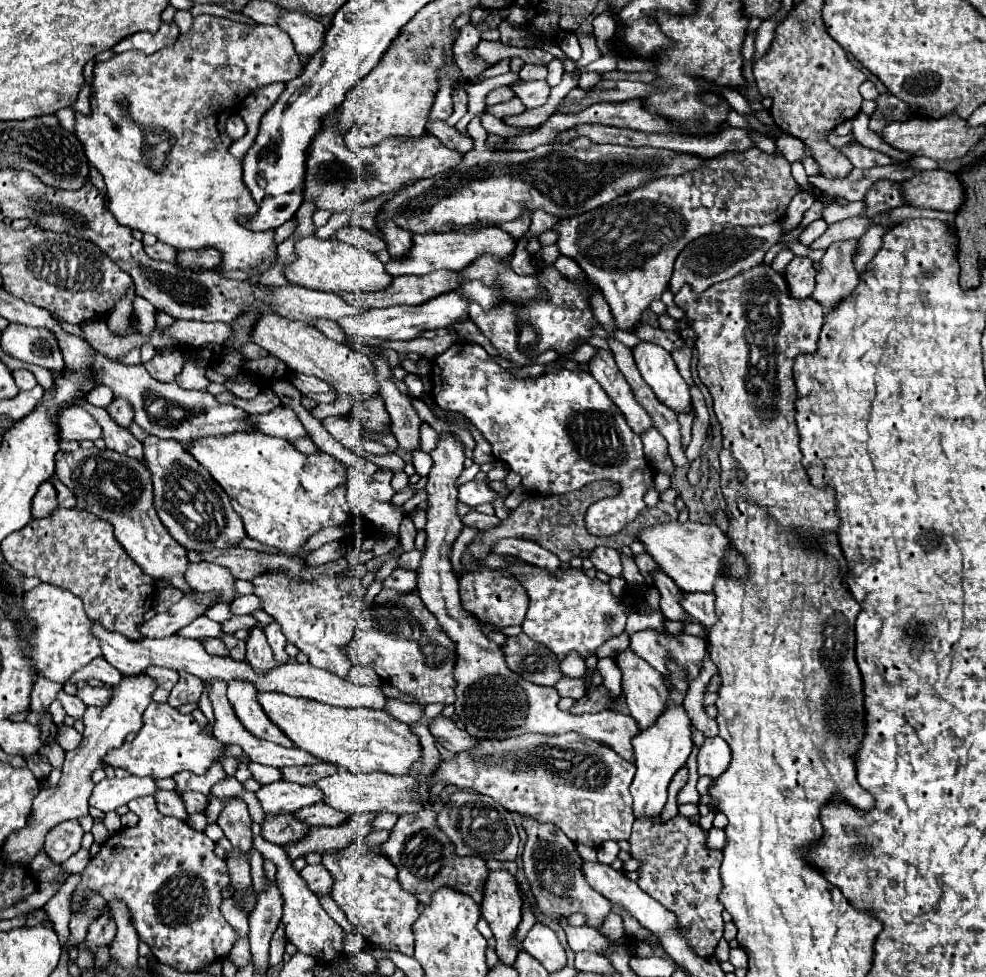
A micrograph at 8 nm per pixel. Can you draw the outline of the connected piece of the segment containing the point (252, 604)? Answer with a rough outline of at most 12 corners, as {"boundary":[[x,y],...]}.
{"boundary":[[255,594],[242,596],[230,604],[233,615],[262,609]]}

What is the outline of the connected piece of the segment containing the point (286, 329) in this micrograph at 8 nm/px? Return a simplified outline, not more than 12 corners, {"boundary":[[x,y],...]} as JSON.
{"boundary":[[260,314],[250,340],[290,370],[350,394],[380,392],[364,352],[318,328]]}

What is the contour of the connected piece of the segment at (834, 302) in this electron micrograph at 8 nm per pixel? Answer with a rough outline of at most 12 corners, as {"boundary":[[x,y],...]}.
{"boundary":[[834,242],[820,260],[812,300],[834,310],[858,284],[856,242]]}

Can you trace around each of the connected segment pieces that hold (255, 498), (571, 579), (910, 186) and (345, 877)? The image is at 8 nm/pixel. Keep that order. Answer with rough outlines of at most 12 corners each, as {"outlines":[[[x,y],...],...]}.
{"outlines":[[[262,432],[192,440],[246,534],[300,556],[351,526],[346,484],[310,502],[304,454]],[[568,568],[508,570],[530,596],[522,630],[560,660],[624,630],[632,592]],[[946,170],[902,184],[910,206],[956,212],[966,196]],[[378,846],[322,856],[366,942],[414,954],[418,900]]]}

